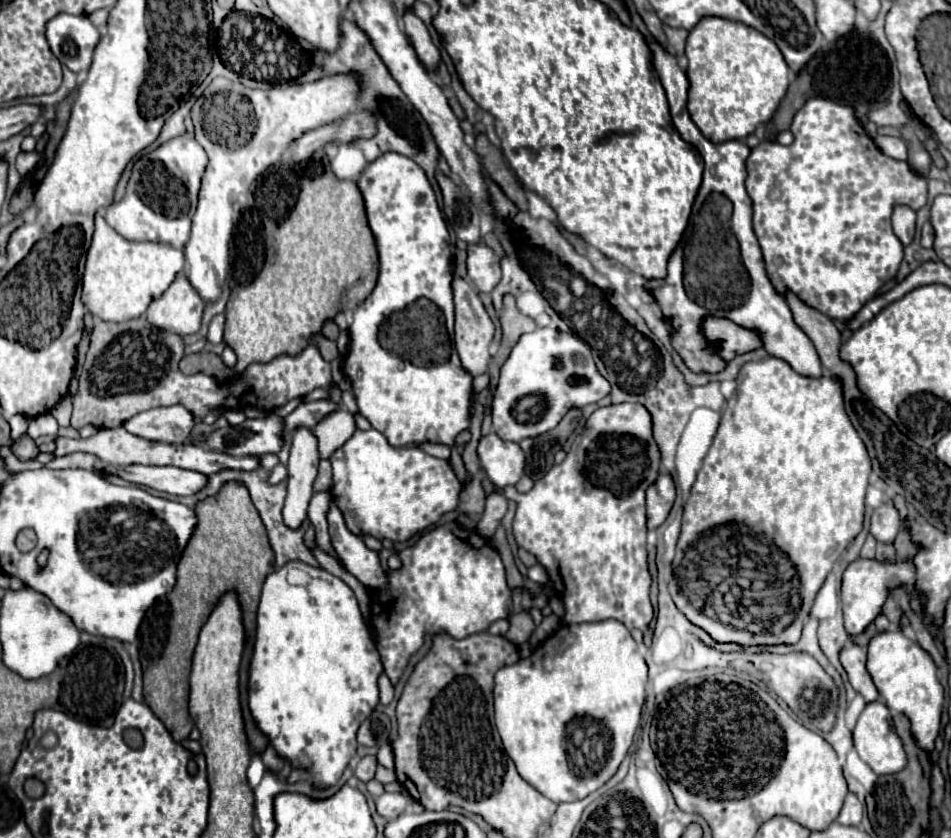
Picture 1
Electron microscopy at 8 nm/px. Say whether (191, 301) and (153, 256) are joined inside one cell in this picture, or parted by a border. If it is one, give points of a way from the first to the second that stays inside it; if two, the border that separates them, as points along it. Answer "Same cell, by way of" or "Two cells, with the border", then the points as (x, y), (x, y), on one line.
Two cells, with the border (144, 317), (149, 304), (155, 298), (160, 298), (161, 294), (164, 294), (165, 290), (169, 289), (173, 280), (181, 272)

